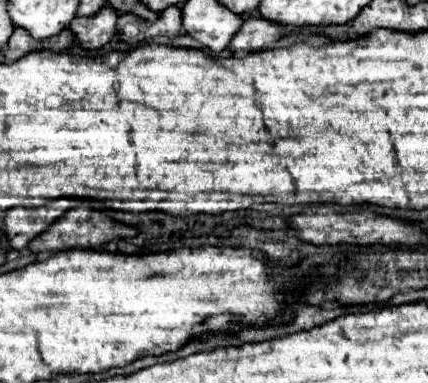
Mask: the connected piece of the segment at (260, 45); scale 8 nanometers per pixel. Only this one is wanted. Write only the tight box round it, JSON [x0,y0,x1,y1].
[229,17,287,53]

